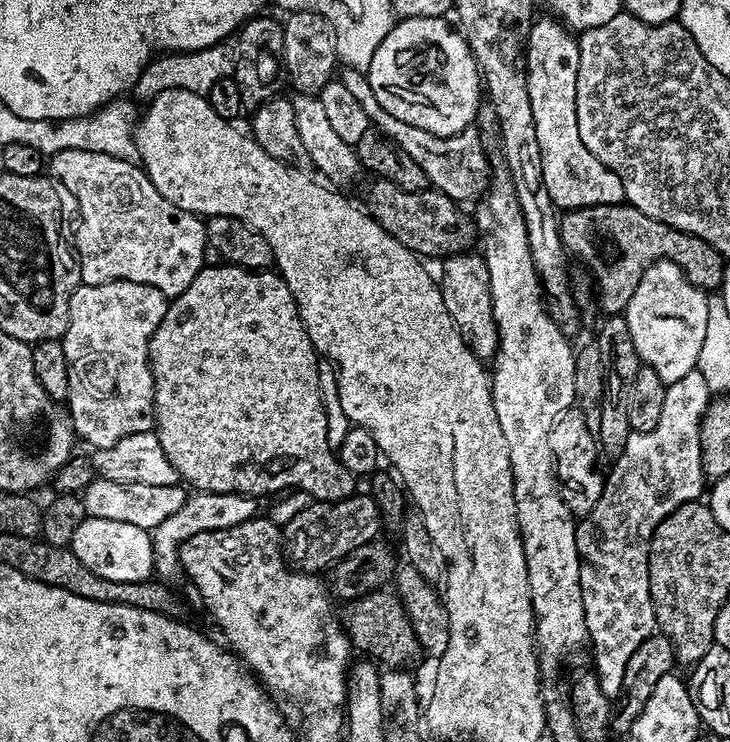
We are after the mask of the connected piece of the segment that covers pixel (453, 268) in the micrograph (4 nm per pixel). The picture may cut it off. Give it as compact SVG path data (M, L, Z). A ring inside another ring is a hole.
M469 250L456 256L443 257L444 269L438 272L438 283L442 302L446 302L446 310L452 315L456 327L464 333L473 352L481 361L488 362L496 355L500 346L500 330L494 322L494 306L490 294L490 270L486 266L483 255L479 251Z

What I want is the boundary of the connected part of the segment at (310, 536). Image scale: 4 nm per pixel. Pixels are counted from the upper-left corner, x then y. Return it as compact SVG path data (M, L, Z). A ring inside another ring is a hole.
M371 494L309 503L306 510L298 510L298 514L294 514L294 518L290 518L282 528L291 567L309 574L323 573L323 568L331 569L358 546L377 539L381 532L380 510Z

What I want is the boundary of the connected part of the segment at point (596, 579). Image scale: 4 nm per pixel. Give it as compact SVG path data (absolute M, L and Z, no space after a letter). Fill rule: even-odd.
M698 370L667 385L666 402L662 402L662 418L658 418L658 426L654 426L654 430L632 431L628 435L622 454L615 457L613 464L616 465L612 473L607 473L604 489L594 510L577 523L576 545L580 555L580 589L586 630L590 637L590 652L592 648L592 656L596 659L594 674L601 684L602 692L608 697L620 695L622 674L626 674L626 662L630 662L630 654L634 654L644 639L653 635L658 628L650 598L648 569L648 544L652 541L654 530L675 508L691 500L700 500L703 492L705 495L700 421L704 419L713 399L714 394L706 386L706 378L702 378Z

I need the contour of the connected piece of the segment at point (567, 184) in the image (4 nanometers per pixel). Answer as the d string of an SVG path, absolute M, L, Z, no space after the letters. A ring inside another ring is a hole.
M556 18L537 19L528 31L526 71L530 106L534 110L534 134L542 150L542 178L557 209L589 208L599 204L623 204L624 187L618 178L582 142L576 113L576 75L580 41Z

